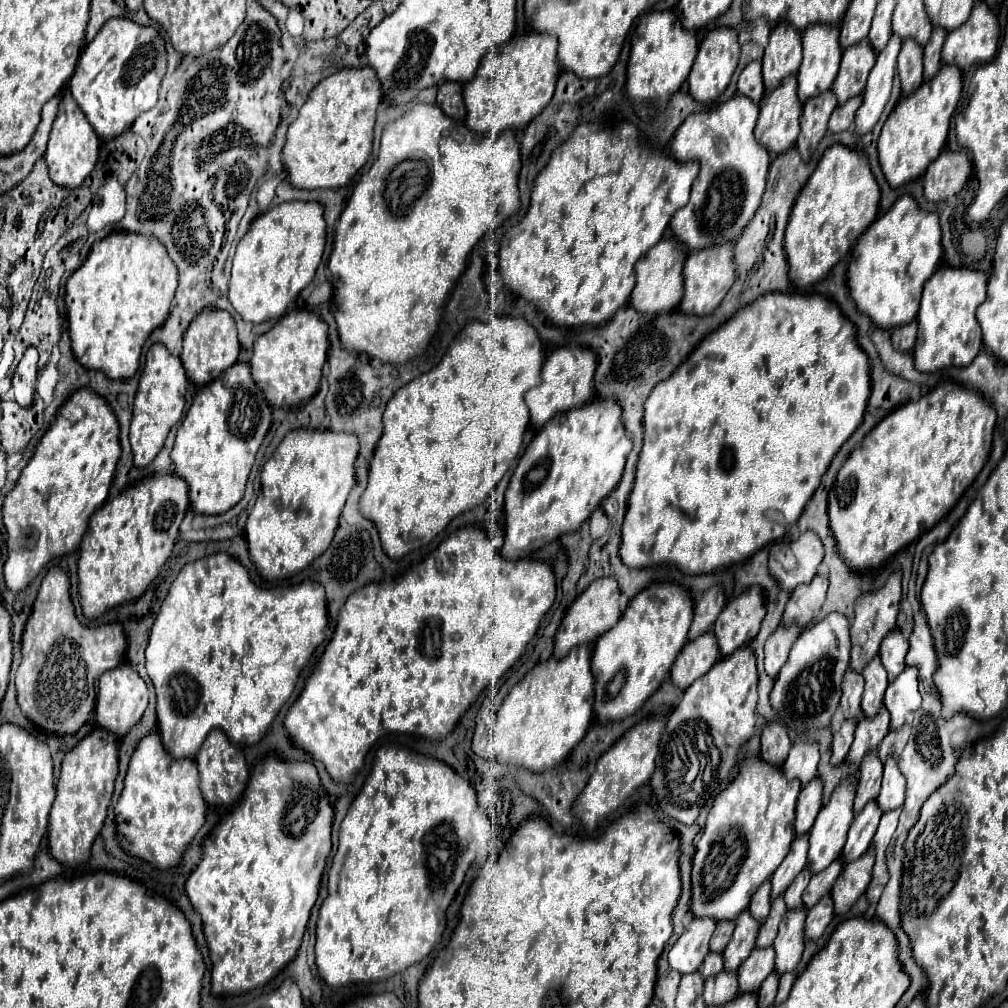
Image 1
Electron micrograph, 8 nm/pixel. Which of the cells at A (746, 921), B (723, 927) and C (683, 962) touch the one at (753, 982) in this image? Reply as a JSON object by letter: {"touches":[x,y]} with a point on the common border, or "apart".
{"A":{"touches":[744,960]},"B":"apart","C":"apart"}

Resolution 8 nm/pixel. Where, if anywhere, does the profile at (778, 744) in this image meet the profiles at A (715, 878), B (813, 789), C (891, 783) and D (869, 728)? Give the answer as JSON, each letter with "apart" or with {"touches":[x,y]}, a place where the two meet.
{"A":{"touches":[768,762]},"B":"apart","C":"apart","D":"apart"}

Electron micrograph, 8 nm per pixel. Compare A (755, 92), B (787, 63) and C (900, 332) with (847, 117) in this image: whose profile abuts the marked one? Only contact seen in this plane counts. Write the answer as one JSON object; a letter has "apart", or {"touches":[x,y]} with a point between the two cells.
{"A":"apart","B":"apart","C":"apart"}

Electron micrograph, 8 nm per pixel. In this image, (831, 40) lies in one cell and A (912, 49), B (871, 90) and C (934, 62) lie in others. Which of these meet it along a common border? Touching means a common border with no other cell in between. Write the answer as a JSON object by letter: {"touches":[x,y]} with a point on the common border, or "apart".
{"A":"apart","B":"apart","C":"apart"}

